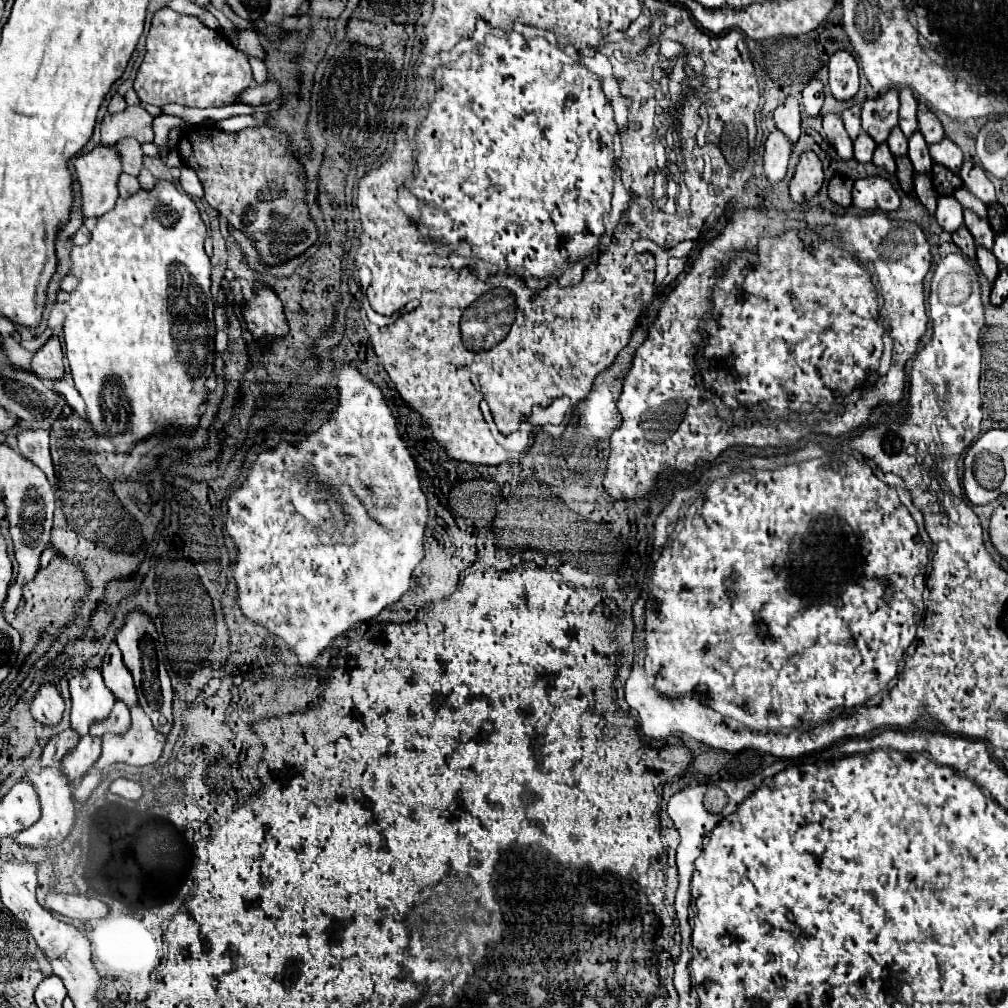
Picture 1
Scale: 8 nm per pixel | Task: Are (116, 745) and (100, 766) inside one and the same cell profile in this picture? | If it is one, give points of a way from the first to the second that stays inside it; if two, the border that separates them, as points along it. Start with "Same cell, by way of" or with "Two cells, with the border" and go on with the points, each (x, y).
Same cell, by way of (110, 756)

